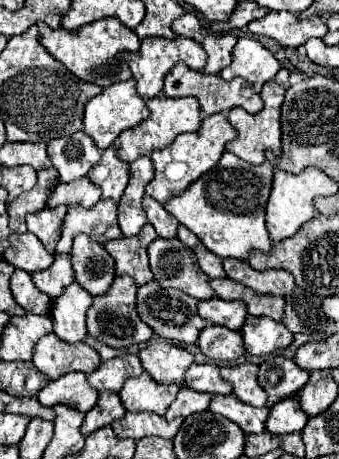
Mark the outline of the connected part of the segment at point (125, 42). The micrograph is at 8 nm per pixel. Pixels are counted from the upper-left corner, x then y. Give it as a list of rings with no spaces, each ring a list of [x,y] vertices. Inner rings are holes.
[[[101,18],[95,20],[91,24],[85,24],[77,30],[65,30],[65,28],[49,28],[45,24],[37,24],[41,38],[39,42],[43,44],[43,48],[55,58],[59,60],[71,74],[75,74],[79,80],[97,84],[101,88],[111,86],[115,82],[123,82],[131,78],[131,70],[129,66],[119,58],[119,52],[137,52],[141,42],[137,38],[137,34],[133,30],[129,30],[127,26],[123,26],[117,18]]]

